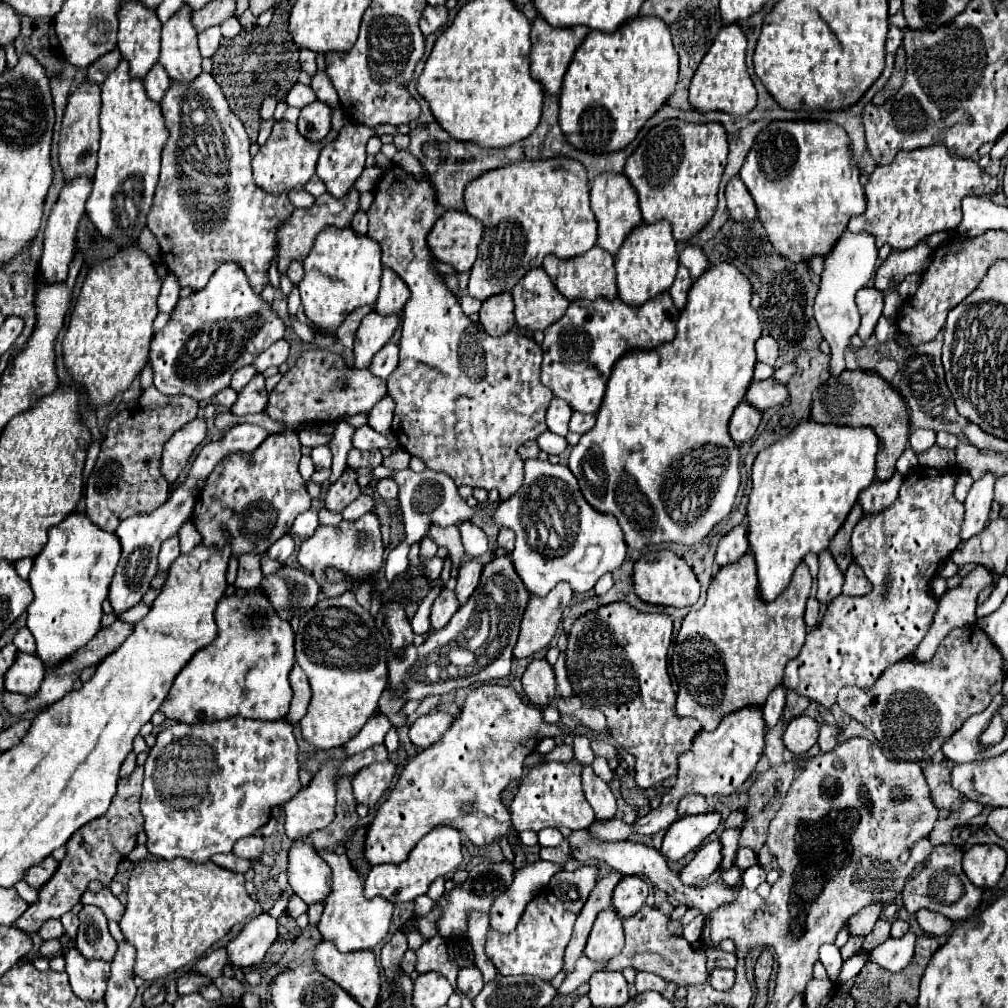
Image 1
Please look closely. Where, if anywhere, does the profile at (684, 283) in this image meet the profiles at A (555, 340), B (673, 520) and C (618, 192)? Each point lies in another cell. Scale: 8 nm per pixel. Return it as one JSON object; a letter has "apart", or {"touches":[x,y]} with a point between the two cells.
{"A":{"touches":[673,301]},"B":{"touches":[686,294]},"C":"apart"}

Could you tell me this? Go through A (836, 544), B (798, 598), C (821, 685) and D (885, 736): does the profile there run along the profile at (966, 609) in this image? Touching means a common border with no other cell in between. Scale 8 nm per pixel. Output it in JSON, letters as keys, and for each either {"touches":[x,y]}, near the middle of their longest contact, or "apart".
{"A":"apart","B":"apart","C":{"touches":[928,630]},"D":{"touches":[942,641]}}

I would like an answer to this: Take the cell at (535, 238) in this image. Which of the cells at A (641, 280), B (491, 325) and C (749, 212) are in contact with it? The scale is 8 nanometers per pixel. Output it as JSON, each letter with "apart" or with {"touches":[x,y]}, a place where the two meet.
{"A":"apart","B":{"touches":[496,294]},"C":"apart"}

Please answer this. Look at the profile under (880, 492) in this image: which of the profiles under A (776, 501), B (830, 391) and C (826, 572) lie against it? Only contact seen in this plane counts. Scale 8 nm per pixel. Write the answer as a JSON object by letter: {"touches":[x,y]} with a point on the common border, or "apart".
{"A":{"touches":[863,489]},"B":{"touches":[886,478]},"C":"apart"}

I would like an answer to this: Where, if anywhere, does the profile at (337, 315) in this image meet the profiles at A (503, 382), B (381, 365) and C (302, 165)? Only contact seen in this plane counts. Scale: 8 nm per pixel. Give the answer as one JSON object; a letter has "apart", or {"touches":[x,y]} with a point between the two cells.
{"A":{"touches":[380,248]},"B":"apart","C":"apart"}

